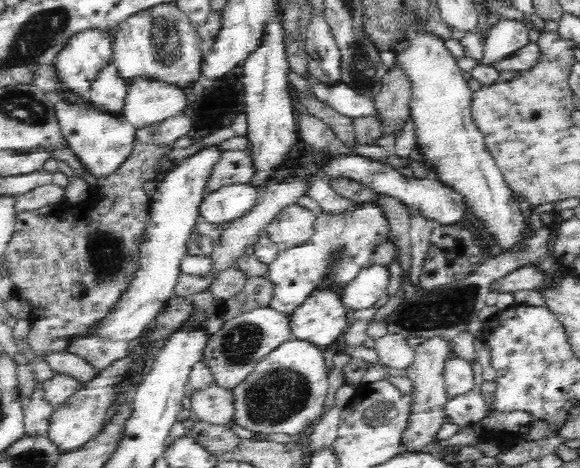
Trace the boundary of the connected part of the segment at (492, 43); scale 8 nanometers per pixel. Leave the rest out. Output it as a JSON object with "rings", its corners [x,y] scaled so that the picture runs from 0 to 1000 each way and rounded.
{"rings":[[[886,41],[859,45],[838,71],[831,124],[824,132],[838,141],[850,141],[850,137],[879,124],[891,107],[914,90],[912,62],[914,53]]]}

